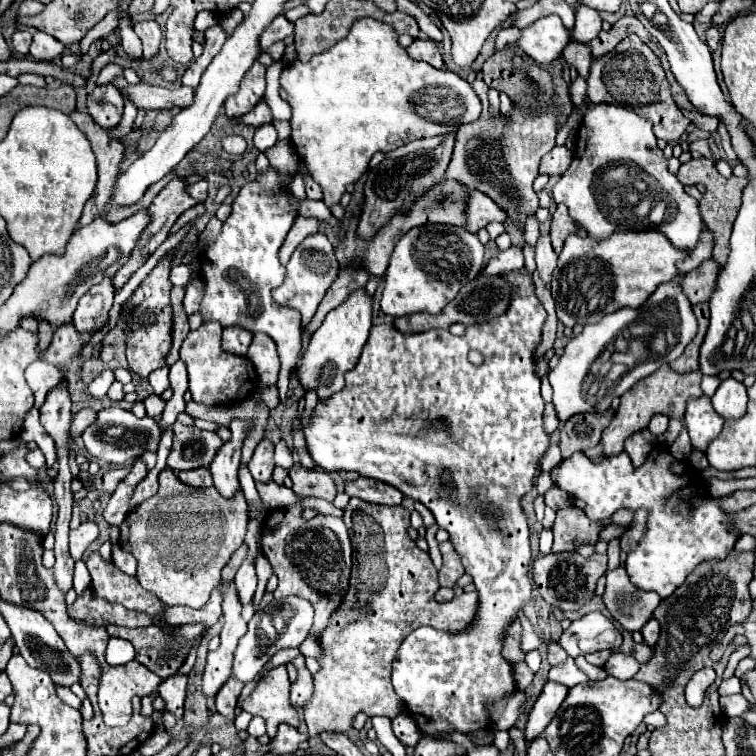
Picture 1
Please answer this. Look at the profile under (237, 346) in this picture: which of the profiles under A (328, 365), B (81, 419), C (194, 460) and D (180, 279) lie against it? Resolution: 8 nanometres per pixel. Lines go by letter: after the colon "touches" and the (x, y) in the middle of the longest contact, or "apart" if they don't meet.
A: apart
B: apart
C: apart
D: apart

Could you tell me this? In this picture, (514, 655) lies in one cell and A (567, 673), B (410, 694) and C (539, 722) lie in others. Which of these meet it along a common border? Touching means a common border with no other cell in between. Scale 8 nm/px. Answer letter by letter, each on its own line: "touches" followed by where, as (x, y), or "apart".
A: apart
B: touches (504, 643)
C: apart

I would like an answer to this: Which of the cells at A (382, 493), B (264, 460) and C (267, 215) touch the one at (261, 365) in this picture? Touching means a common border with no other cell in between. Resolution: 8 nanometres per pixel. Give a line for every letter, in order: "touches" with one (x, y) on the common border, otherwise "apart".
A: apart
B: apart
C: touches (276, 349)

